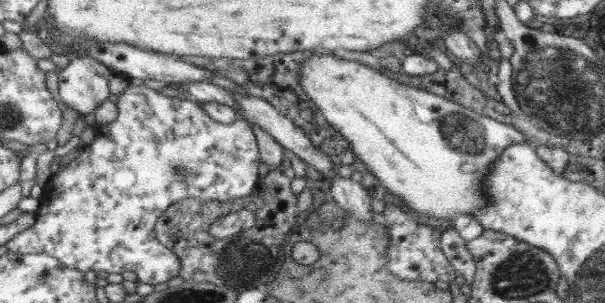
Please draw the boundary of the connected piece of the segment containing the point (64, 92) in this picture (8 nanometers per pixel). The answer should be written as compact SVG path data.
M73 54L66 67L58 71L61 100L86 116L108 100L109 77L114 73L90 56Z

